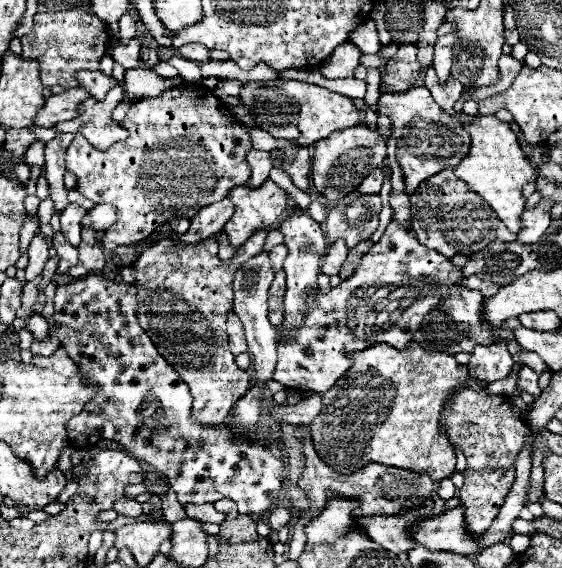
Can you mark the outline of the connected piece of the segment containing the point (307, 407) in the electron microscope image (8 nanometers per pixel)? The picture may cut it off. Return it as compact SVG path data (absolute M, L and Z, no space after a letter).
M314 393L308 399L300 401L294 407L286 407L286 405L276 405L274 409L270 409L272 417L276 423L294 423L294 425L308 425L312 423L320 411L322 411L324 403L322 403L322 395Z

